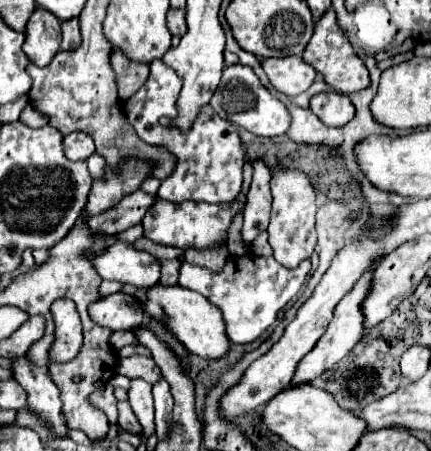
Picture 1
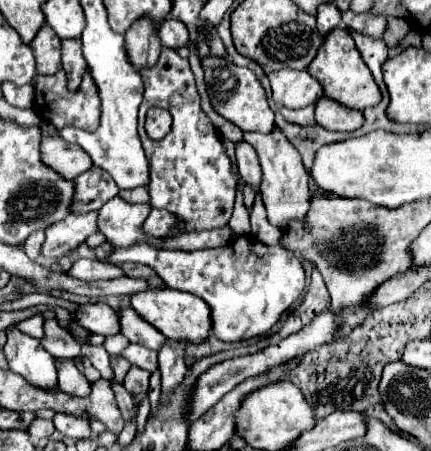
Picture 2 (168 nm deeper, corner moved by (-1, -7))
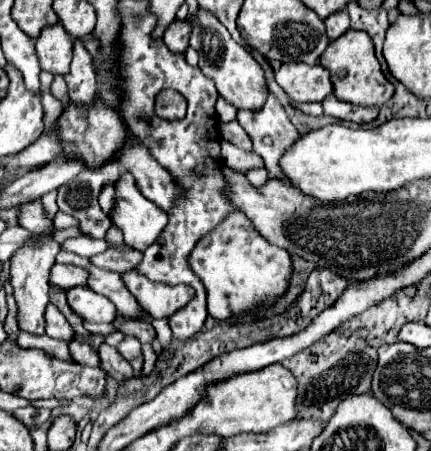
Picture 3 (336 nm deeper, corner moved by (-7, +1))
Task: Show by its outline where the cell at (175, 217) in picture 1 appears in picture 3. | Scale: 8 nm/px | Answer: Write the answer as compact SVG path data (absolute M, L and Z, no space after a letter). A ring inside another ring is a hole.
M124 174L116 180L116 200L110 212L110 220L116 228L122 230L124 242L144 252L154 238L160 236L164 226L168 224L168 214L160 212L156 204L144 198L130 174Z

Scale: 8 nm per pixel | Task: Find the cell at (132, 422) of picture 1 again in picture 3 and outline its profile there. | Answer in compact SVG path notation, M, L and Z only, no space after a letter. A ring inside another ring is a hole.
M100 344L98 348L98 356L102 360L102 368L116 380L126 380L128 376L134 376L132 366L128 364L128 360L124 360L124 356L120 356L120 352L114 346L108 344Z

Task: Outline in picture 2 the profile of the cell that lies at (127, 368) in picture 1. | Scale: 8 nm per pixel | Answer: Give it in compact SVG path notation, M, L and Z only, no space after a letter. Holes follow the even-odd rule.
M130 344L122 356L132 364L132 366L138 366L150 374L154 374L158 370L158 354L156 352L150 352L148 348L142 348L142 344Z

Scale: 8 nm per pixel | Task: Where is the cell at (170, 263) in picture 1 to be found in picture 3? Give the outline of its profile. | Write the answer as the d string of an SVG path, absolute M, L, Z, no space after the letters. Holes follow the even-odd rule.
M110 226L106 232L106 240L112 244L112 248L104 250L102 254L96 254L90 258L90 262L98 268L104 270L112 270L112 272L126 272L138 266L138 262L142 260L142 252L136 252L128 246L122 246L122 236L120 230L116 226Z

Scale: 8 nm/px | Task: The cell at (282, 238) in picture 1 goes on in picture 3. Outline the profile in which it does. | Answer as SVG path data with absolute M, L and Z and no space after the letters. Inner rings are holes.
M268 92L266 102L260 110L242 108L238 110L236 120L252 138L254 152L264 158L268 174L280 178L280 166L276 164L276 160L280 160L280 152L284 152L284 148L290 148L300 134L288 120L278 98Z

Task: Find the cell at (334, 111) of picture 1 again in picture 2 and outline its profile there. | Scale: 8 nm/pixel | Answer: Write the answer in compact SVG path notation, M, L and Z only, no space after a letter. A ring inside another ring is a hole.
M320 98L316 102L316 124L330 132L354 132L364 124L360 110L338 104L330 98Z

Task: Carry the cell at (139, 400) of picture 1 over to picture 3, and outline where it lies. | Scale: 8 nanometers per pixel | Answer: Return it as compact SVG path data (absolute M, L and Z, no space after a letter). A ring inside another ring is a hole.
M126 336L120 344L118 344L118 352L132 364L132 368L138 372L142 368L142 352L140 352L140 340L136 340L136 336Z

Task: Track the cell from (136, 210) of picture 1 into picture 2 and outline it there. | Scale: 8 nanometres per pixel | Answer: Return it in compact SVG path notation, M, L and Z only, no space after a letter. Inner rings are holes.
M98 212L88 214L70 214L66 220L54 224L54 228L46 230L46 242L42 244L42 256L58 260L66 256L70 250L78 248L86 242L90 234L98 234Z

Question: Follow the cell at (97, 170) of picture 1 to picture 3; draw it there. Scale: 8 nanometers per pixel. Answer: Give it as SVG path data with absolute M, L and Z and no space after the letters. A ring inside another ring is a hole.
M110 164L100 172L82 170L68 184L58 188L58 206L78 220L78 230L90 238L106 238L112 222L100 210L98 194L104 184L114 184L120 176L120 166Z

